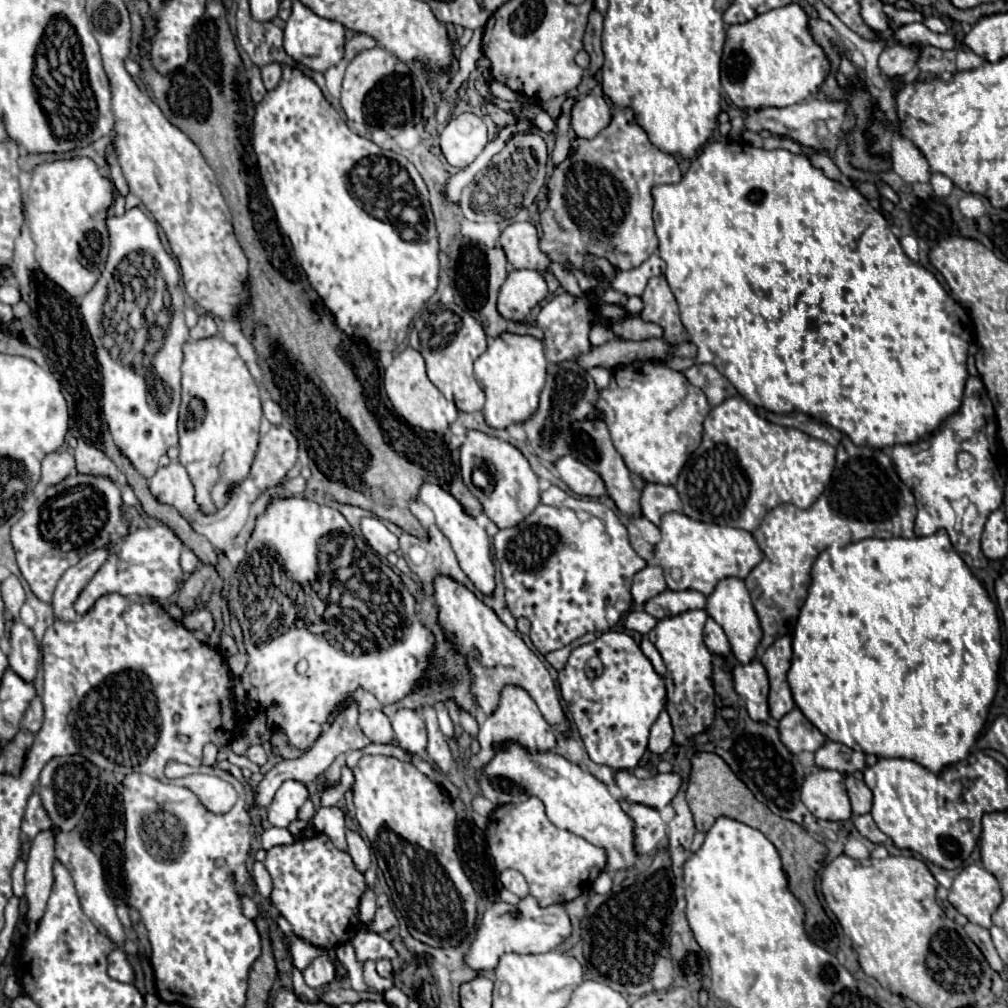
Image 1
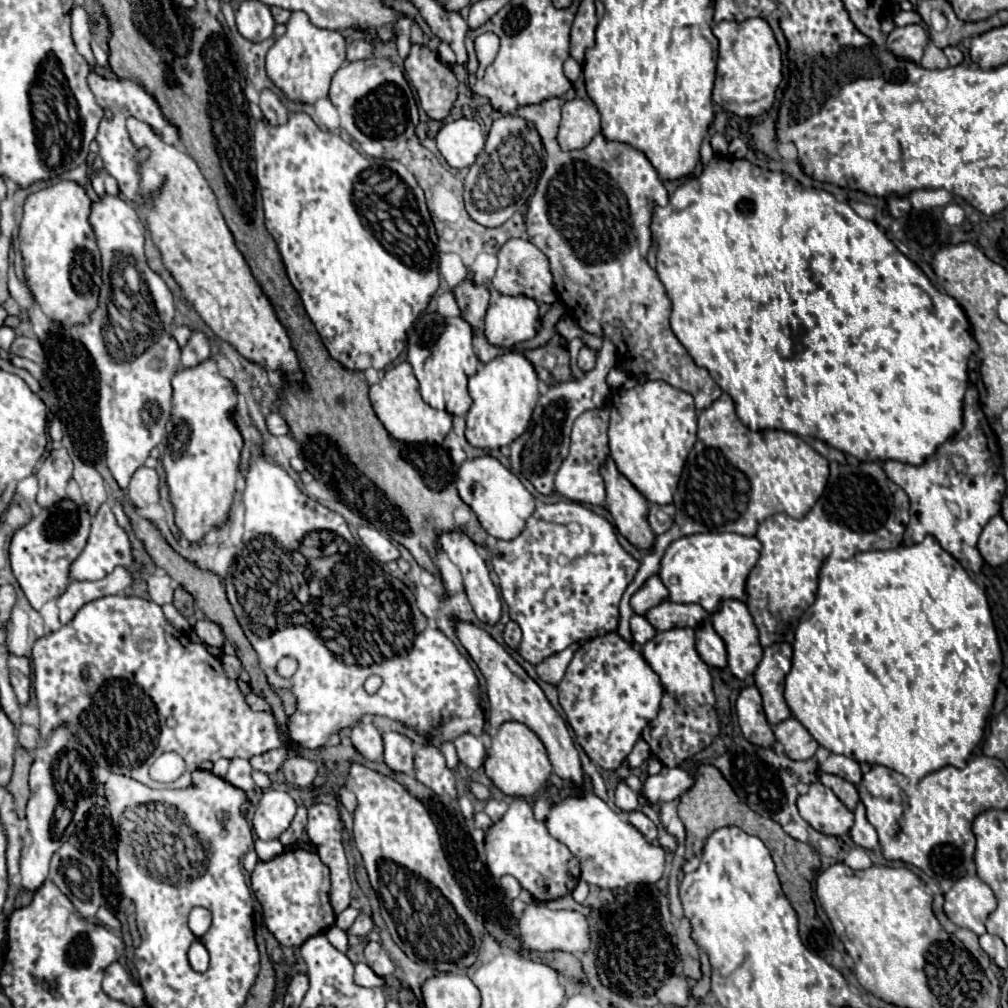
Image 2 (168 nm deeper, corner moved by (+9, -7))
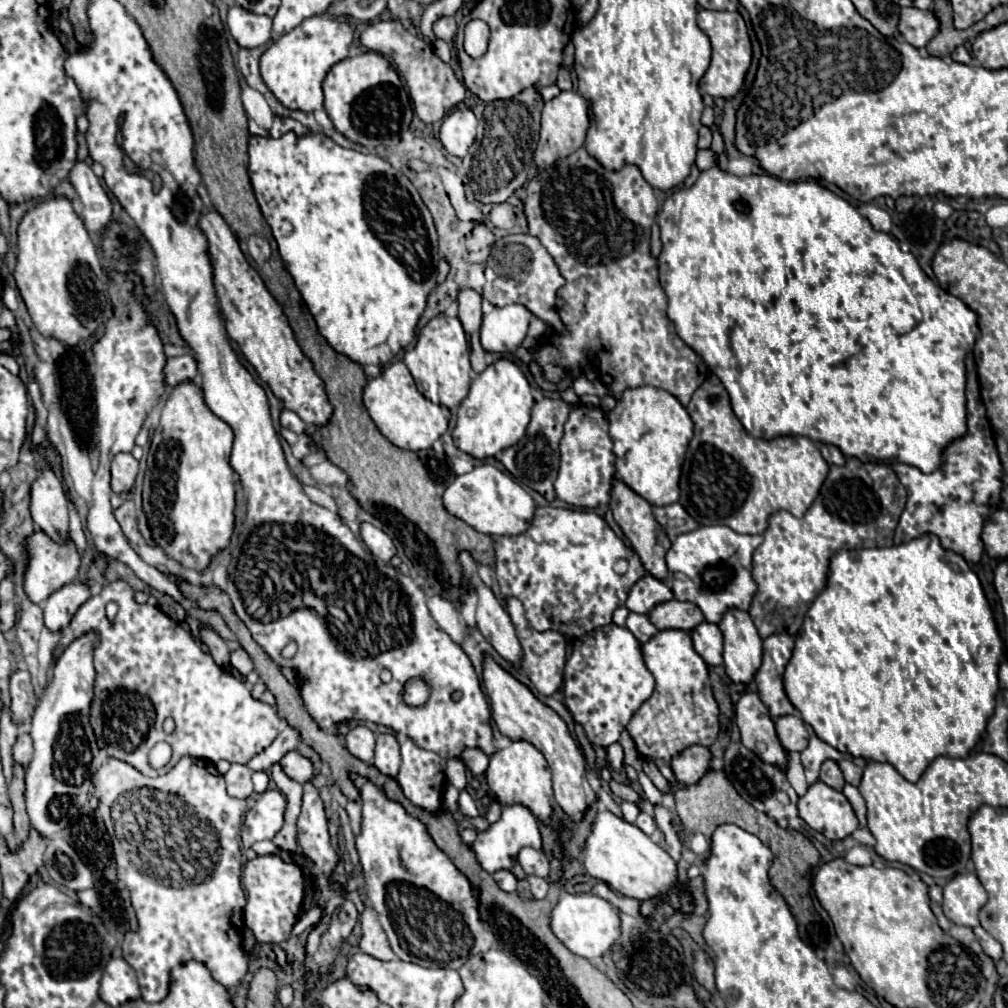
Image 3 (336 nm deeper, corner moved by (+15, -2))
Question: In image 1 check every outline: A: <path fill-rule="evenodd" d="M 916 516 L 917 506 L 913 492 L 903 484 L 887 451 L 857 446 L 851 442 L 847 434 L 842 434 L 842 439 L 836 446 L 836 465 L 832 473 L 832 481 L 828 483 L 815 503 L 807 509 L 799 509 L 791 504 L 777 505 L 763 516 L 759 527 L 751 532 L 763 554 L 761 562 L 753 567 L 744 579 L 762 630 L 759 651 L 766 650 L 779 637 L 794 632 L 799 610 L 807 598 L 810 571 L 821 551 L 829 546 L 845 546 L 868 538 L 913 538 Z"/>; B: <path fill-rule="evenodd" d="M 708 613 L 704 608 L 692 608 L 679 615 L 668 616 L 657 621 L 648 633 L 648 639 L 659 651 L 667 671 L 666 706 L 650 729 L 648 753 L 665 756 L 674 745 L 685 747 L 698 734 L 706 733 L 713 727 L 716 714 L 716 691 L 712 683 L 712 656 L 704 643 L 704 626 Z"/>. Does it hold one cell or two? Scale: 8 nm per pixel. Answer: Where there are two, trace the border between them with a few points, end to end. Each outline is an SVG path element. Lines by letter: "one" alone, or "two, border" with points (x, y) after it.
A: one
B: two, border (665, 707), (673, 730), (674, 744)

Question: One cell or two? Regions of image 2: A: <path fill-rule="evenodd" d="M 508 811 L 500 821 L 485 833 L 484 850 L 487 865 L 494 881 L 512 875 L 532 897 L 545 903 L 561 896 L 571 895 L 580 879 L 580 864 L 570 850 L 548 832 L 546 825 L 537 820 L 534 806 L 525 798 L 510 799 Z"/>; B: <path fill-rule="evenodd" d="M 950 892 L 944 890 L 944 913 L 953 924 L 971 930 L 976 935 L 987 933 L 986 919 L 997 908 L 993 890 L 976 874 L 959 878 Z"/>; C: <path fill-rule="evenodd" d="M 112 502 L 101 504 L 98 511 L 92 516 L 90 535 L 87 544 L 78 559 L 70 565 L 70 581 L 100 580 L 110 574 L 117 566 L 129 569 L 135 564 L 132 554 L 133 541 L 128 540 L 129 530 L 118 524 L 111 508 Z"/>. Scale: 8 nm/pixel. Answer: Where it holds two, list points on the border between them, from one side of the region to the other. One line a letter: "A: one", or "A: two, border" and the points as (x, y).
A: one
B: one
C: one

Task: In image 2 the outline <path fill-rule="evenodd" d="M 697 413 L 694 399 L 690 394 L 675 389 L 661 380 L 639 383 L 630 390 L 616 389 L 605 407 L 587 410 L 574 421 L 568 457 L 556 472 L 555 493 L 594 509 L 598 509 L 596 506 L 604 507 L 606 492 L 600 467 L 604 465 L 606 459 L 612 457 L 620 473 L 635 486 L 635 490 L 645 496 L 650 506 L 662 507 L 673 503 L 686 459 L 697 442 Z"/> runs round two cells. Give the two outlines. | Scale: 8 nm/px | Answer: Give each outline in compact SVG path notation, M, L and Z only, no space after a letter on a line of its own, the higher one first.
M655 380L639 383L630 390L616 389L606 406L610 412L609 457L620 473L645 496L650 506L673 503L686 459L697 442L698 411L694 399L683 390Z
M607 406L587 410L574 421L568 457L565 458L560 469L556 472L555 493L572 502L589 505L594 509L598 509L596 506L604 507L606 492L604 480L600 475L600 467L604 465L610 455L608 447L609 421L610 412Z

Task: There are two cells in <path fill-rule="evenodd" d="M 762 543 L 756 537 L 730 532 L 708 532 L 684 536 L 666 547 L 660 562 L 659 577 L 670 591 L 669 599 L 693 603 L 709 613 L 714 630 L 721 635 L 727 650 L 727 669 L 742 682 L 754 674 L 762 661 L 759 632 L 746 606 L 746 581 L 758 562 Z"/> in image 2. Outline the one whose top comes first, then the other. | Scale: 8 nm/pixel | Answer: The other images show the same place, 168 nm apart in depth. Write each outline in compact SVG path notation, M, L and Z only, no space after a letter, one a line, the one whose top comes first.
M708 532L684 536L666 547L660 562L659 577L670 591L669 599L677 603L693 603L702 606L709 615L719 612L723 600L747 601L746 581L758 562L762 543L756 537L730 532Z
M723 600L719 612L709 615L709 619L714 625L714 630L718 635L721 635L725 642L727 669L730 669L739 682L742 682L746 676L754 674L763 657L763 646L760 645L759 632L746 603L740 602L740 600Z

